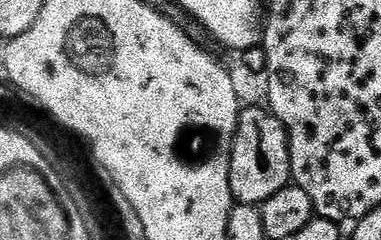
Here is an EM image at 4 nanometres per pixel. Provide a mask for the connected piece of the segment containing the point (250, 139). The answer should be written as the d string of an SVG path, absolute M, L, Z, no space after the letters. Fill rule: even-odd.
M267 106L248 107L241 110L236 121L236 133L231 136L232 151L228 155L230 165L230 183L232 198L236 203L264 203L278 189L292 183L292 162L290 161L290 145L288 131L278 121Z

